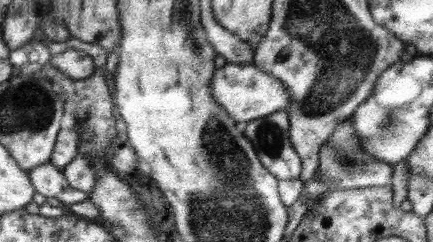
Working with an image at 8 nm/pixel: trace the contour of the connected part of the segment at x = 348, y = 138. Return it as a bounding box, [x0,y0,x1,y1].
[316,116,393,190]

